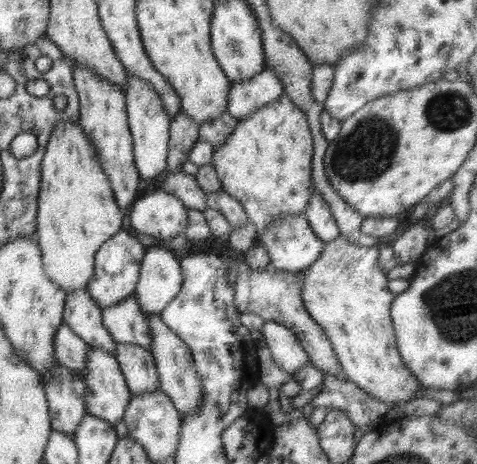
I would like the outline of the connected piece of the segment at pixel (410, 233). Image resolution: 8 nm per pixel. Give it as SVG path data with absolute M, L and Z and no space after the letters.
M422 220L411 224L406 230L390 243L398 263L415 262L420 259L427 249L427 239L433 234L433 229L428 220Z

